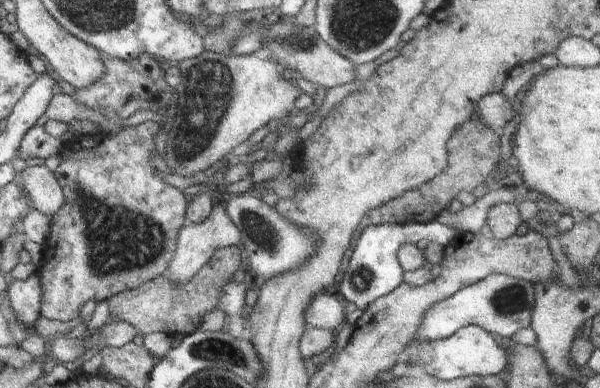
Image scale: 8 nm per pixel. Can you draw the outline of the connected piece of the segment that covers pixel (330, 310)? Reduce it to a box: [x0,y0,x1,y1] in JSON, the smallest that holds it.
[303,291,348,336]

